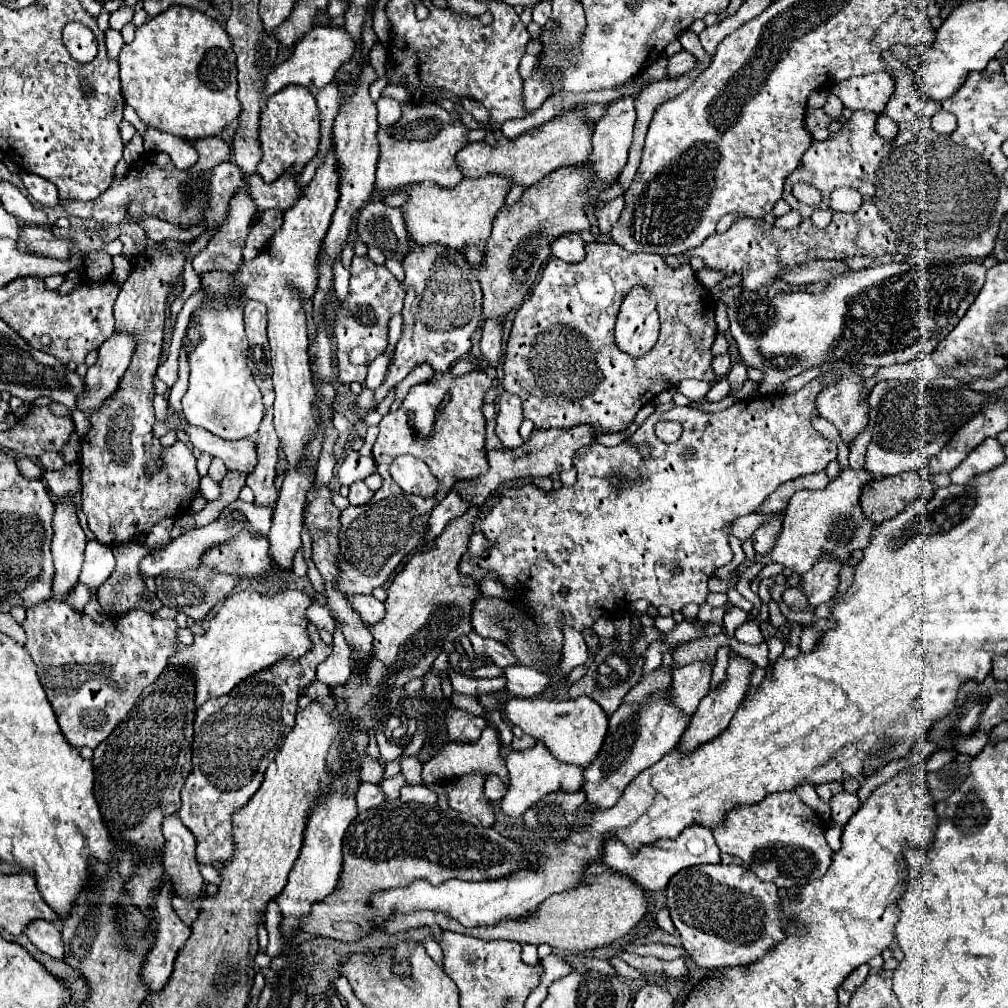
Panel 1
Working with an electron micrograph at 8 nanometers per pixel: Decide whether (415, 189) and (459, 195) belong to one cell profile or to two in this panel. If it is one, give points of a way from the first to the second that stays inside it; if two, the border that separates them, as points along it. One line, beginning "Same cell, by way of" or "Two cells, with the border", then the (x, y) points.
Same cell, by way of (438, 199)

